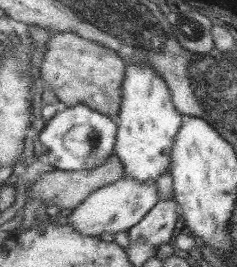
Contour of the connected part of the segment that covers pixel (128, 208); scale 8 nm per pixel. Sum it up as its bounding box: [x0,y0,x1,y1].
[64,177,158,237]

